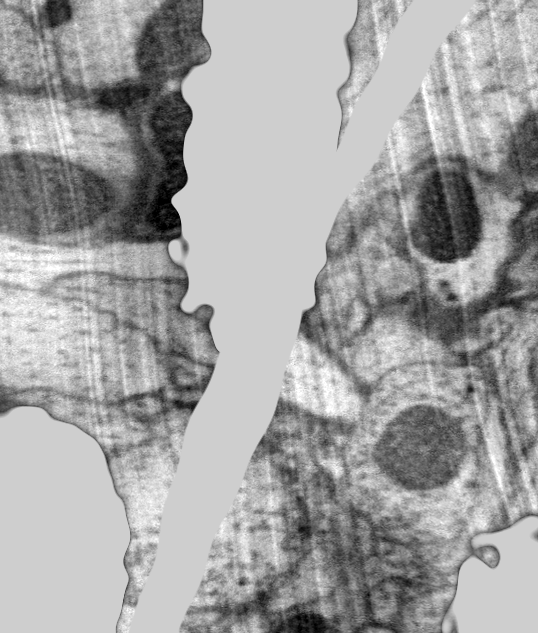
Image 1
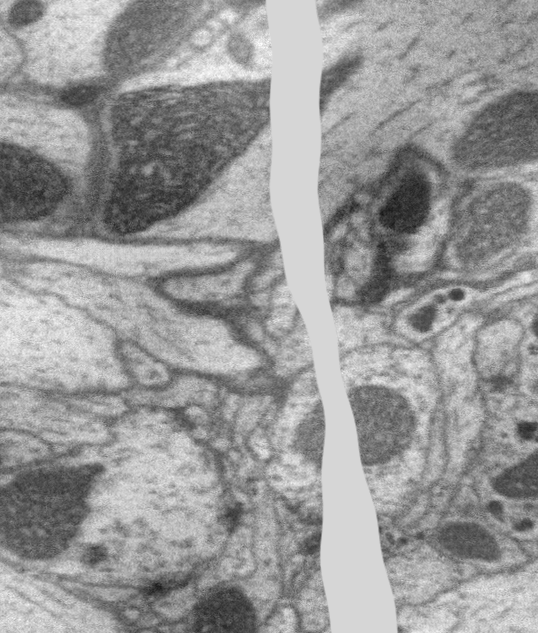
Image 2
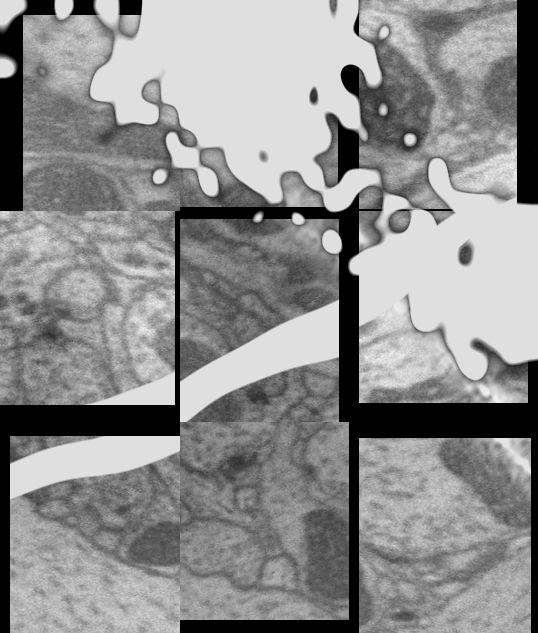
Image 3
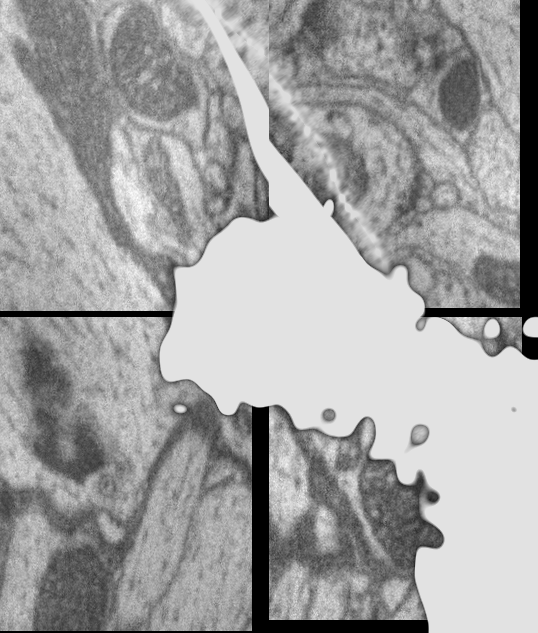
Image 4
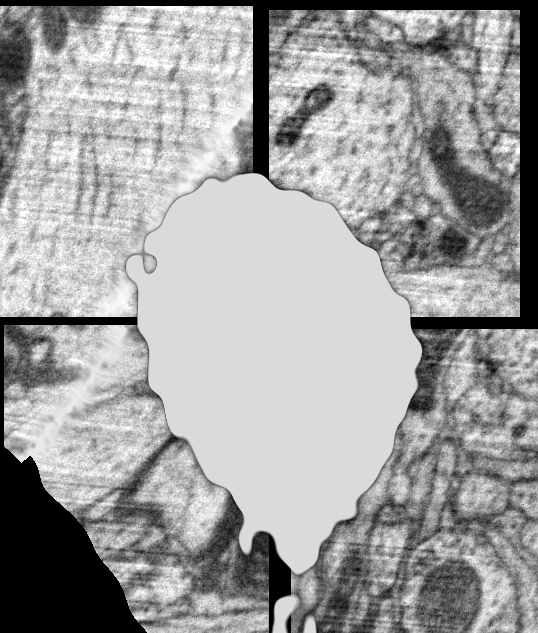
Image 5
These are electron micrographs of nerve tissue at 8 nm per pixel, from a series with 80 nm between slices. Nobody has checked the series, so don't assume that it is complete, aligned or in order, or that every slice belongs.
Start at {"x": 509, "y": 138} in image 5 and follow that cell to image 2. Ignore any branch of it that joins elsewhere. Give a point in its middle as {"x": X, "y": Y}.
{"x": 283, "y": 626}

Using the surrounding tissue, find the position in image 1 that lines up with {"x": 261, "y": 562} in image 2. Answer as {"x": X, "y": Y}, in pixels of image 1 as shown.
{"x": 345, "y": 579}

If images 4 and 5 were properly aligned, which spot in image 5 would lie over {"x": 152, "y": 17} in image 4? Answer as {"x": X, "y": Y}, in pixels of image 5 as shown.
{"x": 455, "y": 335}

